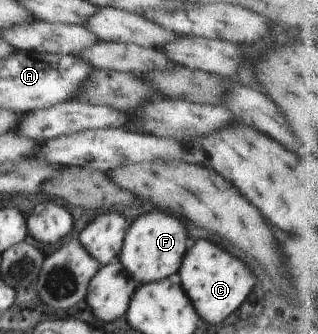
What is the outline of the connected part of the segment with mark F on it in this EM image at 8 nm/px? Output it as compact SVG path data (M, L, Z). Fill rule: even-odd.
M157 209L152 213L144 213L133 221L126 230L118 258L136 285L160 281L179 271L191 243L186 231L180 219Z

